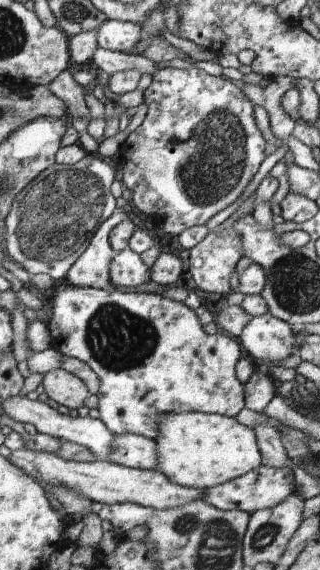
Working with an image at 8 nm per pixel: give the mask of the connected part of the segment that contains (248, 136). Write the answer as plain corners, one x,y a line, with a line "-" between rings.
161,68
152,75
152,81
149,87
144,91
144,102
147,105
147,114
141,125
133,131
127,140
124,142
121,159
122,162
122,180
125,185
133,192
133,204
139,211
145,215
152,215
159,220
160,227
171,235
179,235
182,231
188,230
193,226
205,226
206,223
217,215
219,211
223,211
229,207
231,203
237,201
237,197
245,191
245,187
251,183
251,179
255,177
255,173
259,171
259,165
263,163
265,155
263,155
263,145
265,139
259,133
255,119
253,119
253,103
243,95
243,91
233,85
231,81
223,76
211,76
204,70
192,69
177,69
177,68

